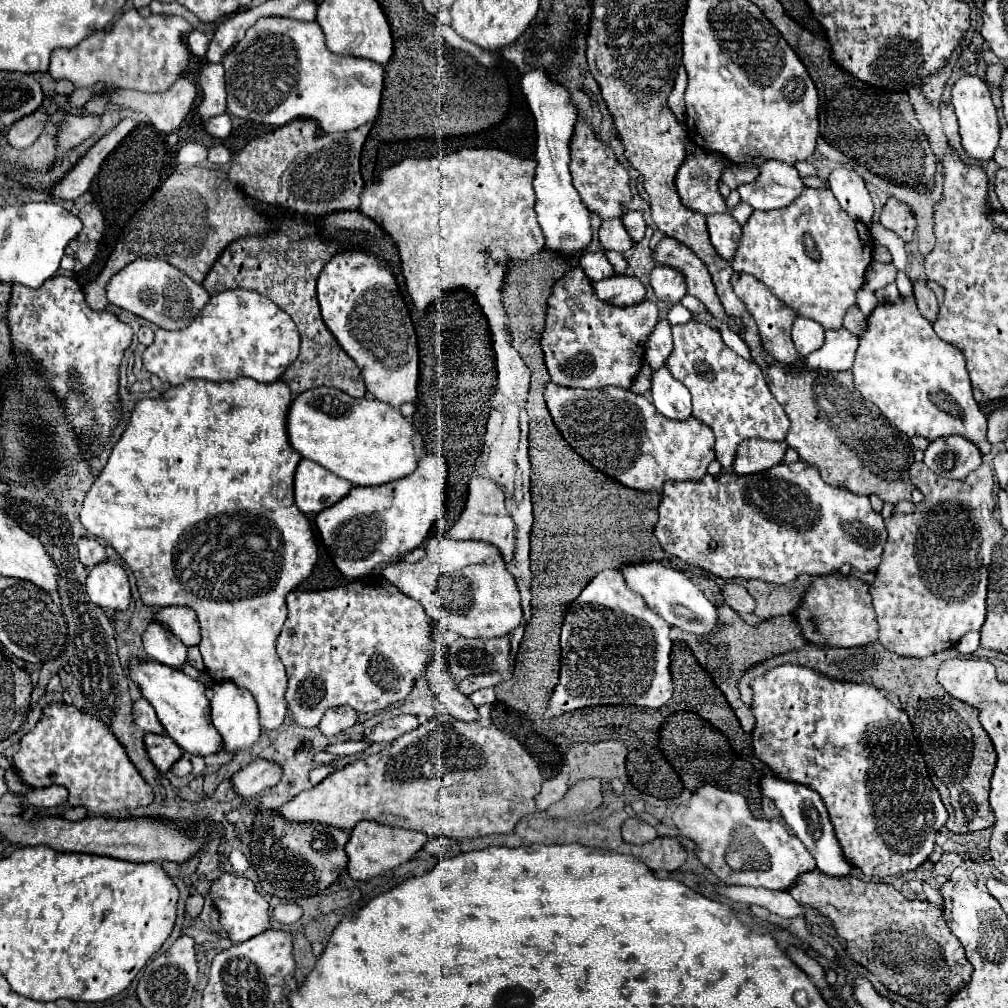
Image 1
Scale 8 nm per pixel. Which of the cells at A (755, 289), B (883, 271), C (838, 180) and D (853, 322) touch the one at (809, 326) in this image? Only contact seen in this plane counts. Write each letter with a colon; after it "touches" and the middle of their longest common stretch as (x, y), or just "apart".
A: touches (792, 339)
B: apart
C: apart
D: apart

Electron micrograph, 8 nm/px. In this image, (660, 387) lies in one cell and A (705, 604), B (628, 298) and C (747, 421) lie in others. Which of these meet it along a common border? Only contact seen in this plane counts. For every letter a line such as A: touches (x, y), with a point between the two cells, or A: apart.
A: apart
B: apart
C: touches (683, 384)

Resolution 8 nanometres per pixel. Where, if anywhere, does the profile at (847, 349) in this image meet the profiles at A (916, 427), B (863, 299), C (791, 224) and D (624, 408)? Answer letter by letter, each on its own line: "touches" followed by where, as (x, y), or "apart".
A: touches (855, 353)
B: apart
C: touches (833, 327)
D: apart

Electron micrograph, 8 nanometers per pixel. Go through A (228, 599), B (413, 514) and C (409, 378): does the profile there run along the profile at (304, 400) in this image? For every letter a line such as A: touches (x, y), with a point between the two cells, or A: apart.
A: touches (287, 431)
B: touches (389, 482)
C: touches (386, 403)

